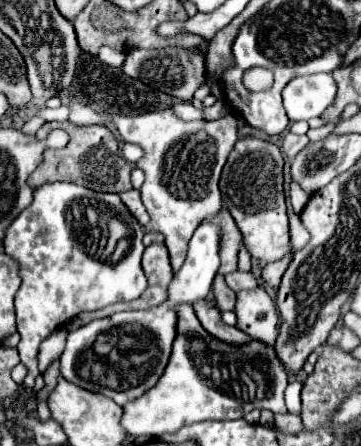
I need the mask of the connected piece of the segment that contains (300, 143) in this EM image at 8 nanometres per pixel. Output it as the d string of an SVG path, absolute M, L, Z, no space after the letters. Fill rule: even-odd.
M287 133L285 139L283 139L283 153L289 157L289 159L295 159L295 155L299 151L303 151L305 147L309 145L309 137L307 135L293 135L293 133Z

